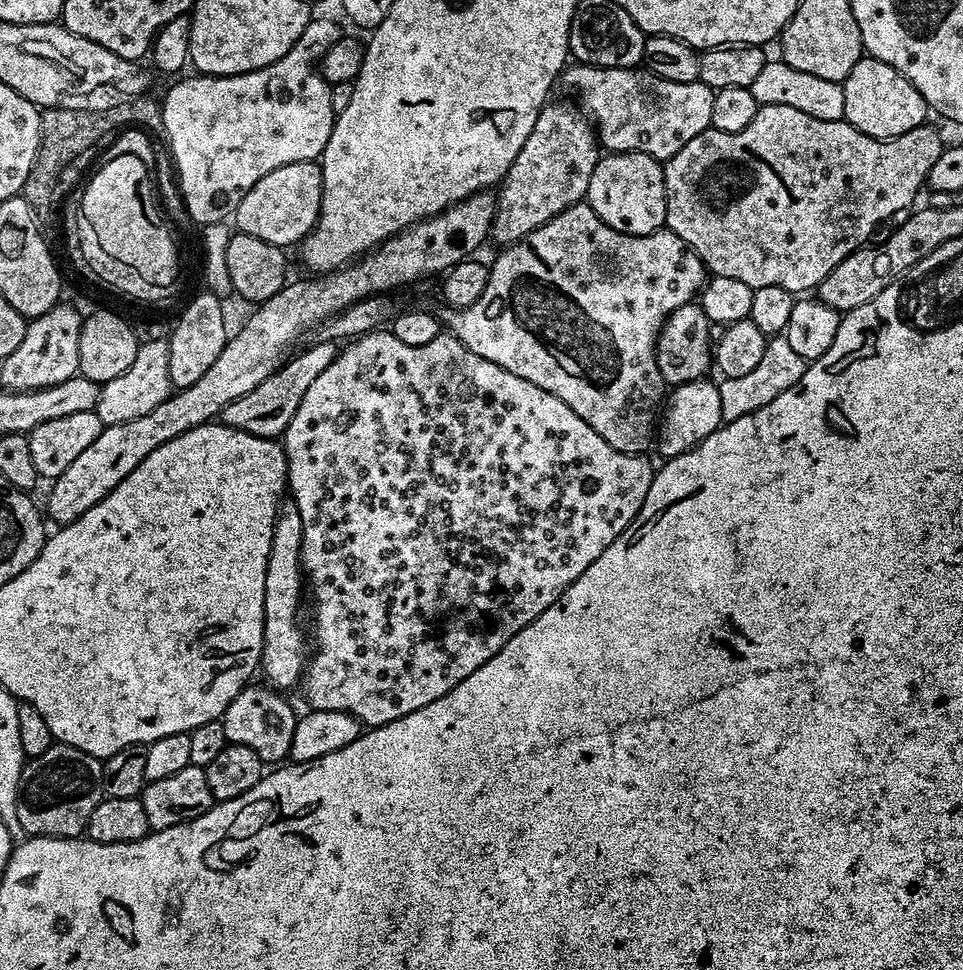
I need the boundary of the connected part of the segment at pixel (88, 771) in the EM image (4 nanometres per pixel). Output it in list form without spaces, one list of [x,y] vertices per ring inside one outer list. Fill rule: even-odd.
[[[53,743],[46,754],[31,757],[25,763],[16,795],[18,822],[28,836],[83,837],[88,831],[94,806],[105,798],[102,790],[104,760],[86,754],[69,744]]]

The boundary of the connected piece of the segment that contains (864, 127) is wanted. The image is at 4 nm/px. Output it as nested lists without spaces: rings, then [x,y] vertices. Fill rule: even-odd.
[[[863,55],[850,70],[842,82],[846,94],[844,119],[862,134],[873,136],[876,140],[893,140],[896,136],[921,127],[930,116],[928,103],[918,94],[915,86],[907,80],[894,66],[876,60],[873,56]]]

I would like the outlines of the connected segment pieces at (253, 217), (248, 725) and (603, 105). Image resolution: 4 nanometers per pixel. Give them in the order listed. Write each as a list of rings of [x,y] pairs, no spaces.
[[[316,160],[290,162],[286,166],[278,166],[278,170],[270,170],[270,174],[254,182],[254,186],[244,193],[234,213],[235,227],[246,234],[254,234],[254,238],[262,238],[262,242],[287,249],[288,244],[299,245],[311,232],[320,217],[321,202],[322,174],[319,163]]]
[[[249,683],[234,698],[234,702],[226,706],[222,723],[229,744],[250,746],[250,750],[254,750],[254,754],[258,754],[258,758],[263,760],[265,765],[276,766],[289,759],[288,751],[294,742],[298,712],[288,705],[288,700],[284,697],[287,695],[271,686],[256,683]]]
[[[573,63],[565,67],[562,73],[562,84],[576,91],[575,99],[581,109],[592,121],[599,143],[608,152],[641,152],[653,156],[658,161],[670,159],[690,138],[698,138],[706,129],[712,127],[710,110],[714,89],[710,86],[694,82],[670,82],[666,78],[656,76],[643,67],[635,68],[596,68],[592,64]]]

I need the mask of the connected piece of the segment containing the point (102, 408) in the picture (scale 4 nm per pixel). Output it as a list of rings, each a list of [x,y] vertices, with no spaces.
[[[151,340],[140,344],[134,354],[134,362],[126,366],[118,378],[110,378],[110,382],[100,385],[100,397],[96,413],[105,426],[134,422],[134,418],[142,418],[142,414],[150,414],[150,410],[162,406],[174,389],[170,378],[170,346],[167,340]]]

